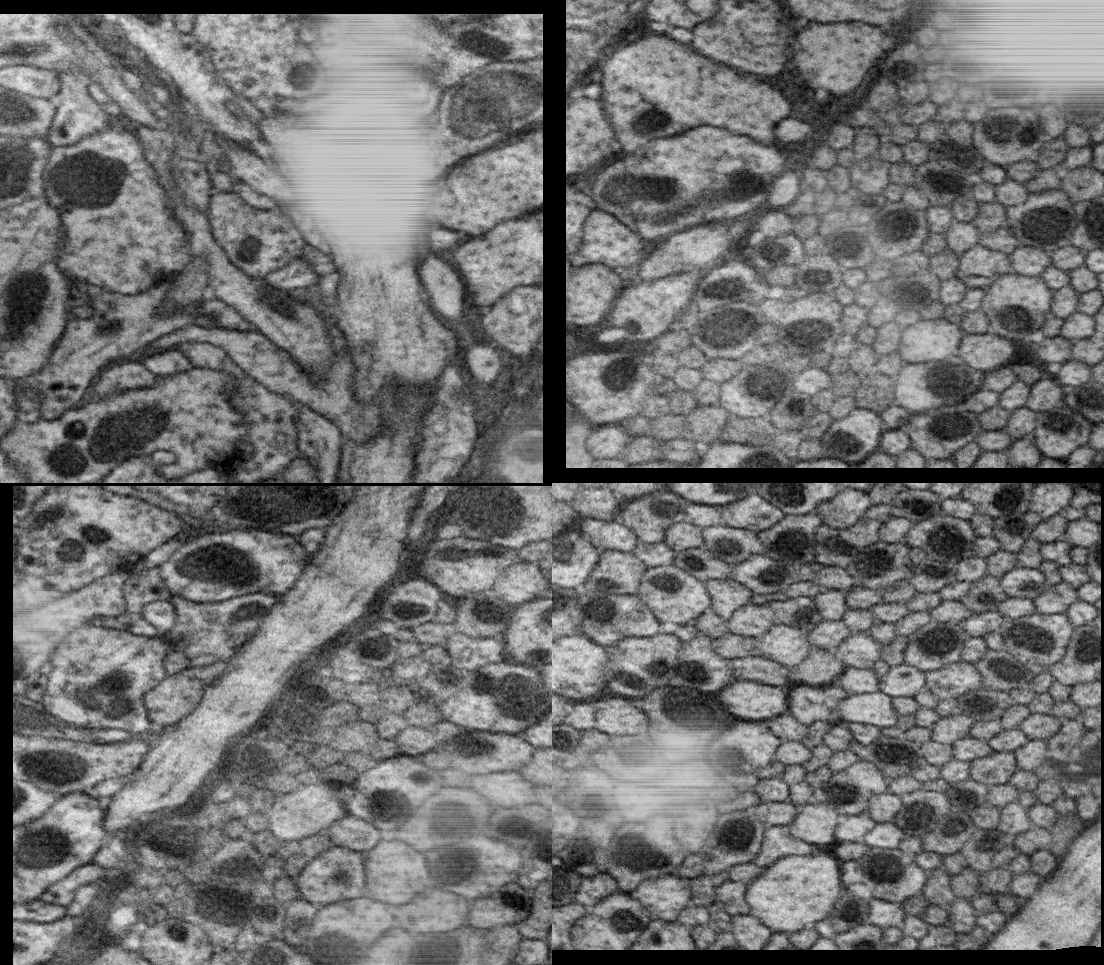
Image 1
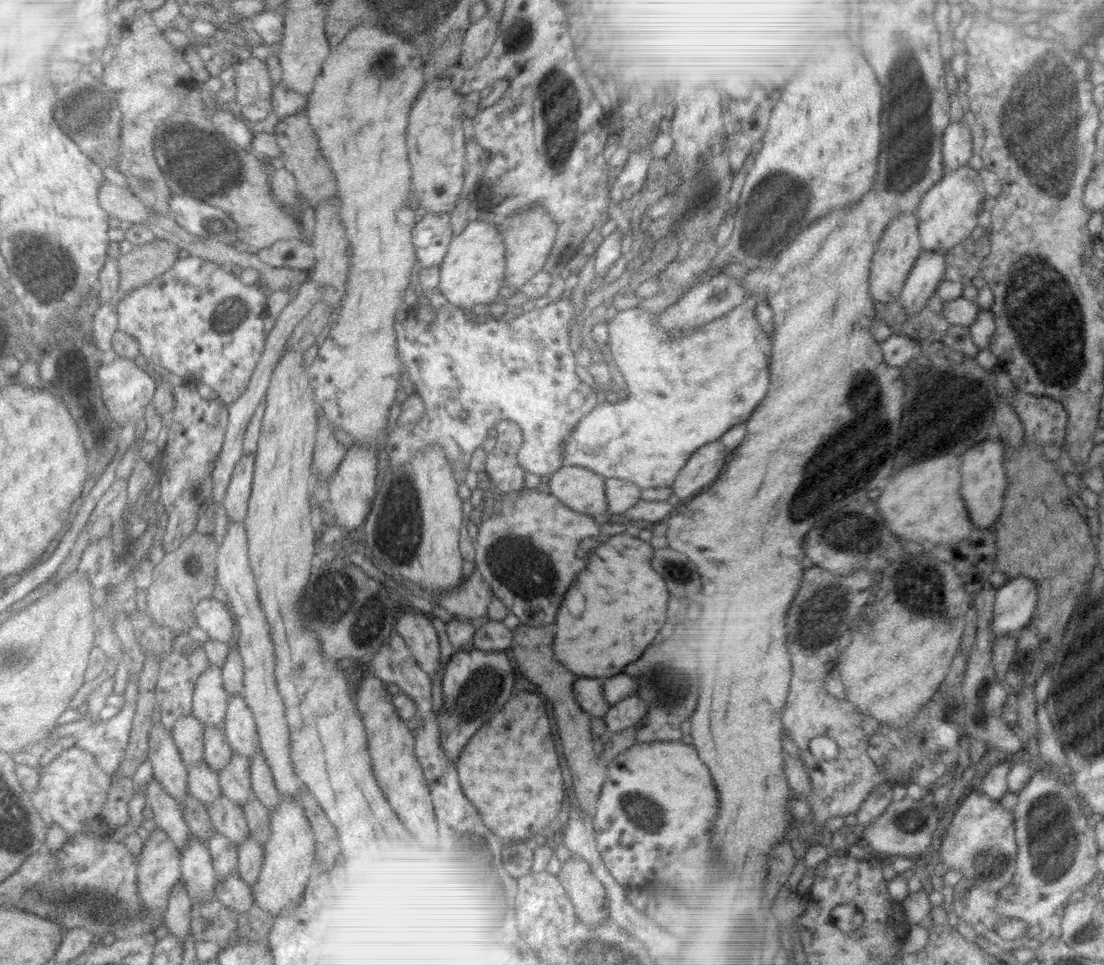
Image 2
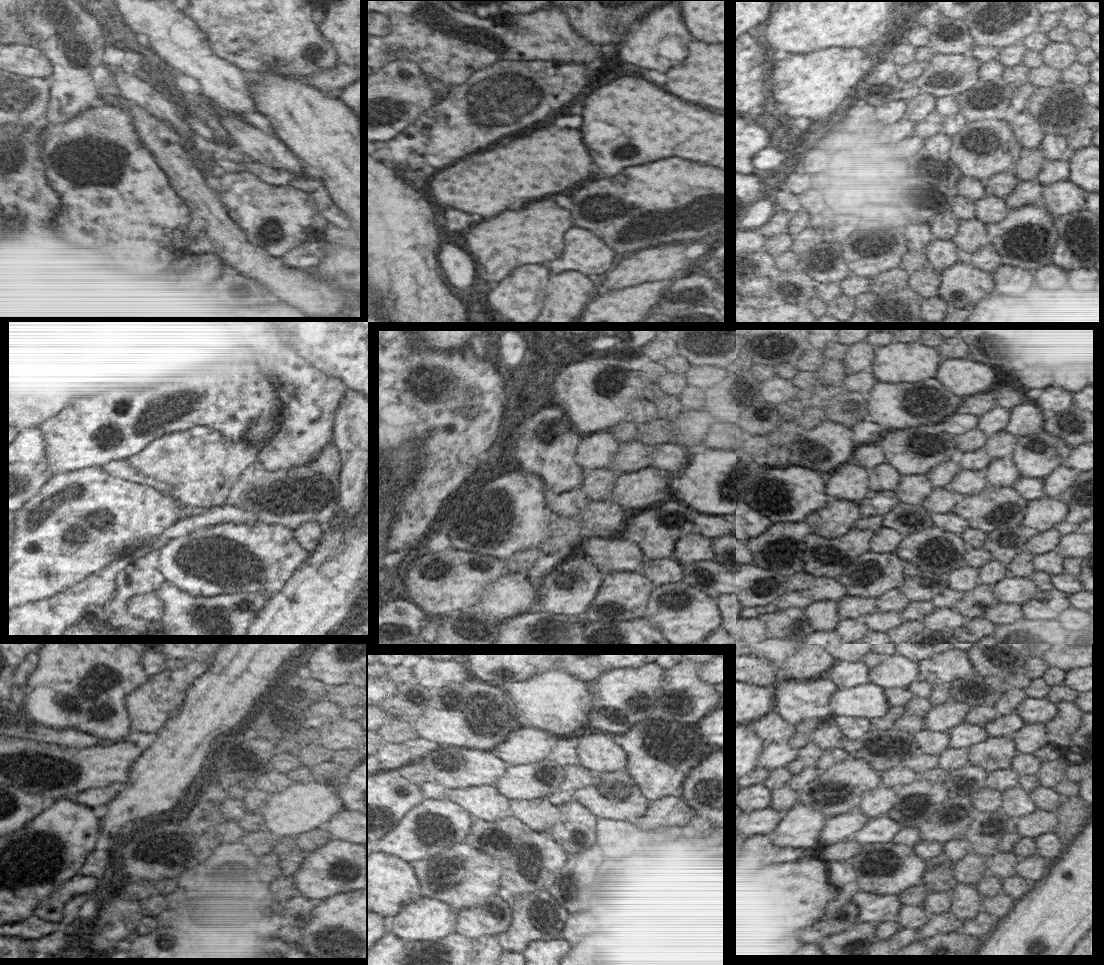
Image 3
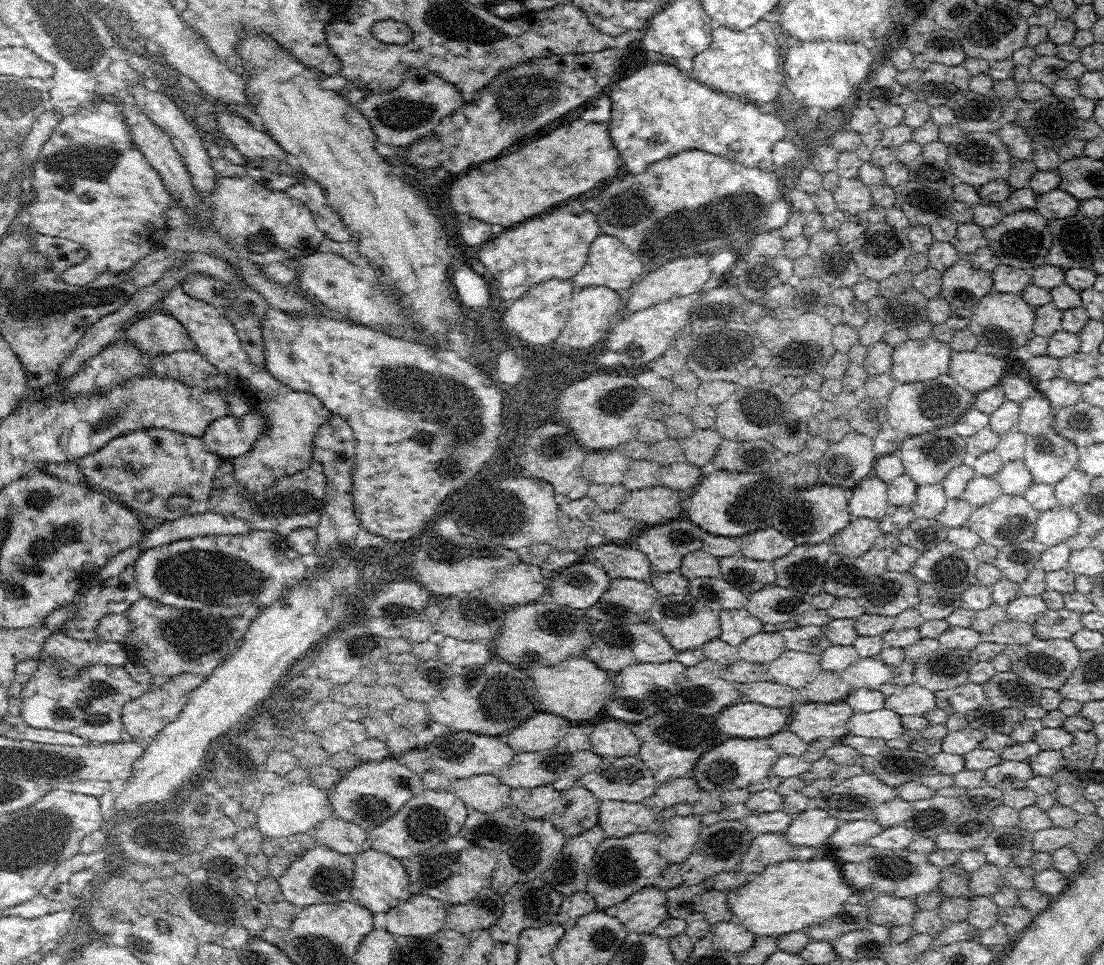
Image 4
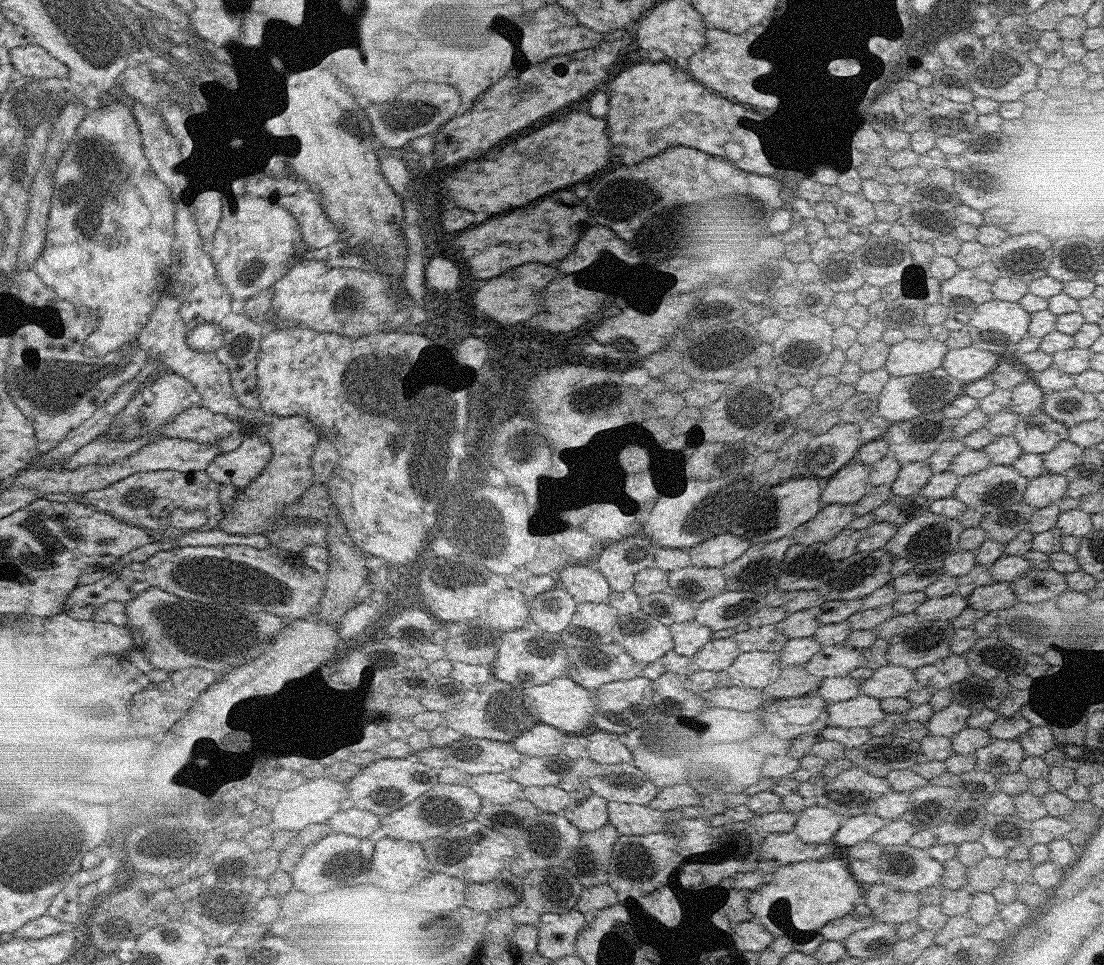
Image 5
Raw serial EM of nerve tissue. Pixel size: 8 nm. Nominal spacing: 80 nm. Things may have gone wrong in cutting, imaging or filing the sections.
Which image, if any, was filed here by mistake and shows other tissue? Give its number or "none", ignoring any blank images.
2

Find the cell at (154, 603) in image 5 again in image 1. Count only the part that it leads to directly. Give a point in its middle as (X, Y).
(218, 629)

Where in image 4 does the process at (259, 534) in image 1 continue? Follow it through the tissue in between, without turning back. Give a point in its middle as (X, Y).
(258, 569)

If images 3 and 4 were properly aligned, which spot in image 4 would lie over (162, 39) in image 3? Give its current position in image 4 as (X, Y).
(167, 43)

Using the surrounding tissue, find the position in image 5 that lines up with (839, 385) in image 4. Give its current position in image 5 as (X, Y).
(835, 380)

